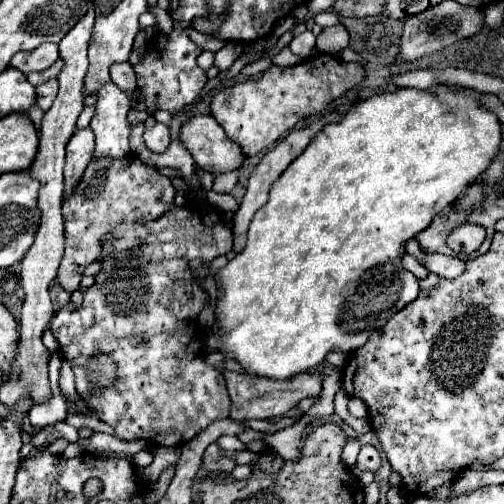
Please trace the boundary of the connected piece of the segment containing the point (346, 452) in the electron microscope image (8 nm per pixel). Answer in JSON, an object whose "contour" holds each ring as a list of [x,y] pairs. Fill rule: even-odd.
{"contour":[[[351,439],[351,441],[345,445],[345,449],[343,449],[343,457],[341,457],[341,461],[343,461],[347,467],[351,467],[351,465],[355,463],[357,455],[359,455],[359,443],[357,443],[355,439]]]}

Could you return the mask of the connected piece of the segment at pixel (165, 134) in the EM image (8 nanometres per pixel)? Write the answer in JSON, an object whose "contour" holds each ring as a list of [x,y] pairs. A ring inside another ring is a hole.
{"contour":[[[157,123],[153,129],[147,129],[147,131],[145,131],[143,139],[145,139],[145,145],[147,145],[153,153],[165,153],[167,147],[169,147],[169,139],[171,139],[171,137],[169,137],[169,129],[167,129],[165,125]]]}

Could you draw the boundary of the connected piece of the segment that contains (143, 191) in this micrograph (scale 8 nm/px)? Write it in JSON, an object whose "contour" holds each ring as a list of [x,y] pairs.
{"contour":[[[137,155],[127,159],[97,159],[91,161],[83,179],[71,197],[63,199],[65,219],[65,255],[59,267],[57,281],[67,293],[79,289],[87,265],[101,259],[101,243],[119,223],[139,221],[149,223],[163,217],[175,199],[175,187],[169,177],[161,175],[155,167],[145,165]]]}

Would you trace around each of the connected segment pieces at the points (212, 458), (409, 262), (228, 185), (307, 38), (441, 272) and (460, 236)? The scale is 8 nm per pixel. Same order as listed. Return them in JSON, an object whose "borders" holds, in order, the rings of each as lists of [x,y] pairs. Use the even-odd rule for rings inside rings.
{"borders":[[[[217,443],[209,445],[203,453],[201,459],[201,467],[209,473],[209,475],[231,475],[231,471],[235,469],[235,459],[233,457],[225,457],[221,453],[221,449],[217,447]]],[[[409,253],[403,255],[403,267],[405,267],[407,271],[411,271],[417,279],[425,279],[425,277],[429,275],[429,271],[427,271],[413,255],[409,255]]],[[[239,171],[217,175],[215,183],[213,183],[213,191],[215,193],[229,193],[235,187],[235,183],[237,183],[237,175],[239,175]]],[[[303,31],[301,35],[295,35],[293,41],[289,43],[289,49],[293,51],[293,55],[307,59],[311,55],[311,51],[315,49],[315,35],[313,31]]],[[[425,253],[423,265],[445,279],[457,279],[465,271],[465,261],[461,261],[457,255],[439,255],[439,253]]],[[[463,223],[459,225],[447,239],[447,245],[453,251],[461,251],[461,253],[473,253],[477,251],[477,243],[483,243],[485,231],[483,227],[471,225],[471,223]]]]}

